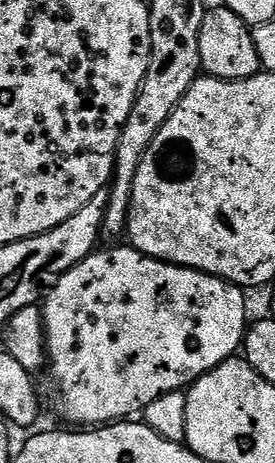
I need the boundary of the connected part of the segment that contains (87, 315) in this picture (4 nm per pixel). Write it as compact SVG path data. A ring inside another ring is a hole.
M132 246L126 248L112 248L108 252L95 250L91 252L84 262L80 262L68 274L64 274L54 283L52 291L45 297L42 308L42 326L46 338L46 355L48 368L50 364L50 376L54 379L54 388L58 391L58 412L67 420L70 426L105 426L115 422L126 422L137 414L145 413L156 398L164 398L164 394L172 394L189 389L195 380L199 380L204 374L208 374L216 366L220 366L225 360L231 359L234 352L243 347L248 331L248 319L246 320L246 296L247 293L237 284L227 284L219 276L209 276L198 272L195 268L182 268L179 264L169 264L166 260L157 260L151 256L145 256Z

